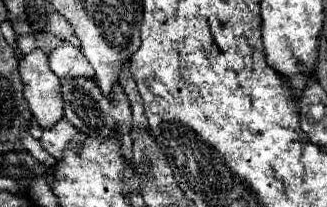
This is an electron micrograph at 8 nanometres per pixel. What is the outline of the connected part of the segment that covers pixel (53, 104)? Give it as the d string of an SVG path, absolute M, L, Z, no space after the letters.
M34 49L20 59L20 77L24 81L24 97L40 127L50 127L62 119L60 79L50 71L48 55Z

